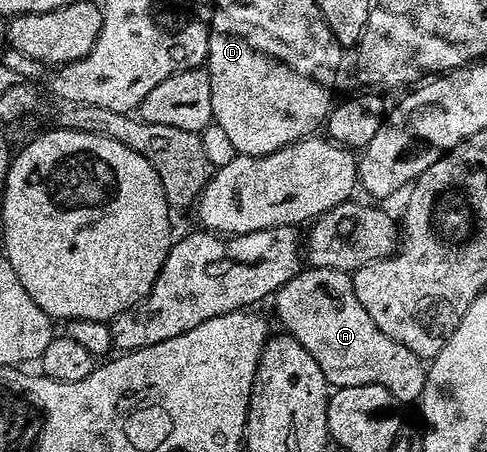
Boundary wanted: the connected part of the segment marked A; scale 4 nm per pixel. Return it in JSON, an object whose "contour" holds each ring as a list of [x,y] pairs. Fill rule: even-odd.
{"contour":[[[308,266],[275,290],[273,302],[275,315],[283,322],[282,330],[309,349],[332,388],[381,385],[400,405],[422,400],[427,380],[424,360],[377,329],[377,321],[357,301],[348,272]]]}

